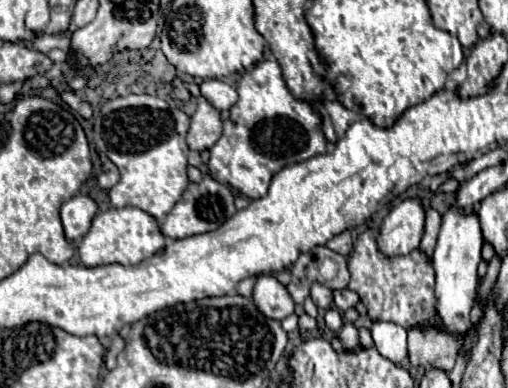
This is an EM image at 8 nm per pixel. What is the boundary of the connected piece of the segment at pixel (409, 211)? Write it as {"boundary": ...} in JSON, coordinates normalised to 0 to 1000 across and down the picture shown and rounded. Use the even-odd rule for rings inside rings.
{"boundary":[[[823,513],[787,518],[756,564],[744,590],[744,642],[760,662],[803,657],[823,642],[835,606],[839,544]]]}

